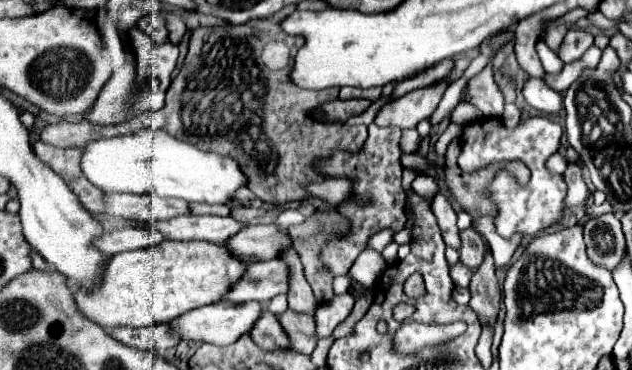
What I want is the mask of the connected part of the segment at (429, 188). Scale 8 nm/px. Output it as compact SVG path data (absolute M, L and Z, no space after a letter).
M418 175L418 177L414 179L414 183L412 183L412 189L414 189L416 195L420 195L420 197L430 205L432 199L434 199L434 195L436 195L436 191L438 191L438 185L436 185L436 181L434 181L432 177Z

